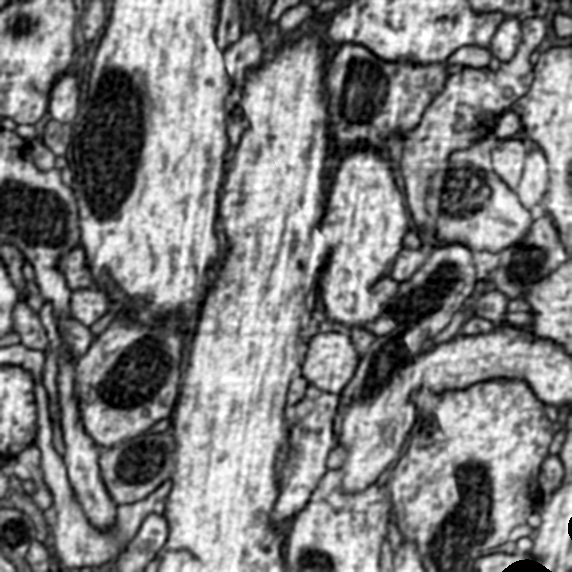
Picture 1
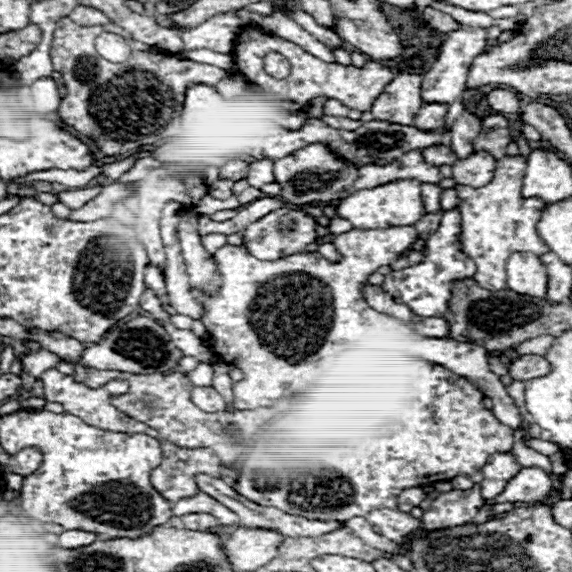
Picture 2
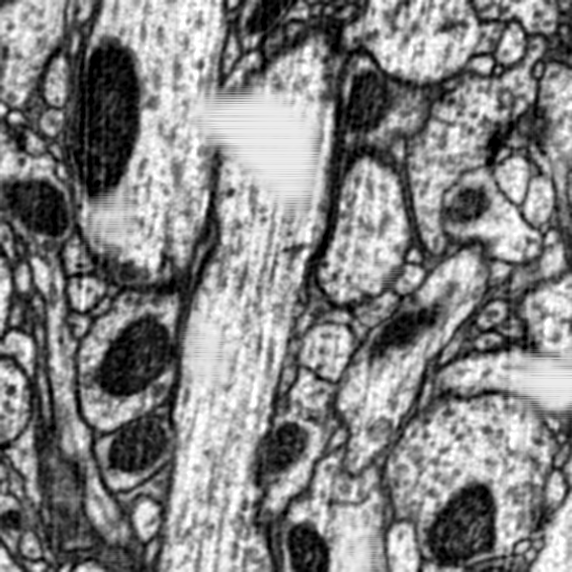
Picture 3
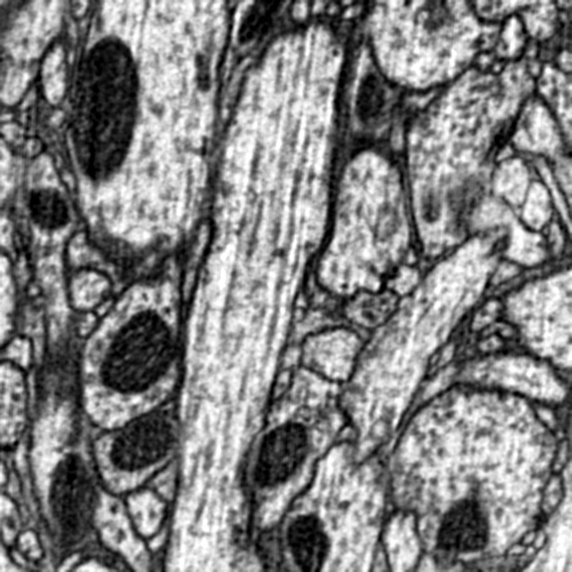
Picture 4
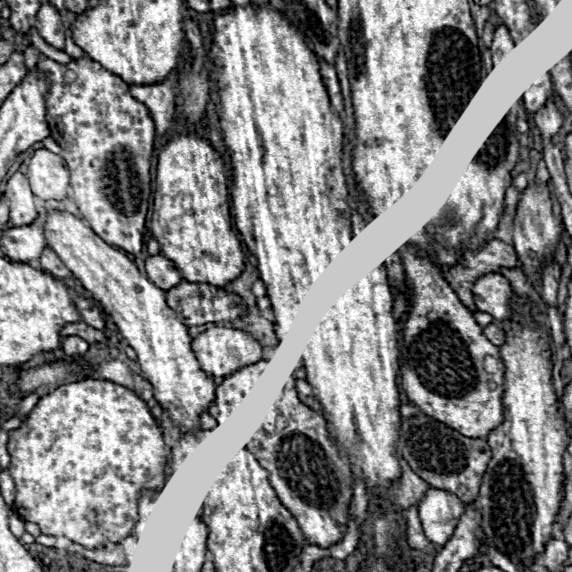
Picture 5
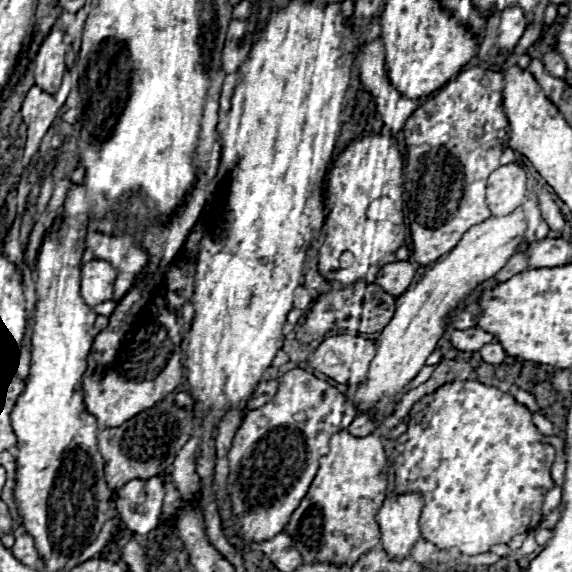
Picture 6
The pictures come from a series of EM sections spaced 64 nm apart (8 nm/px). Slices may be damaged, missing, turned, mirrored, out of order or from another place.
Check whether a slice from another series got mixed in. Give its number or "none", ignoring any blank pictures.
2

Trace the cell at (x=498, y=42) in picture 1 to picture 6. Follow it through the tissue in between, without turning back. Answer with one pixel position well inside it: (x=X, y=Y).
(x=513, y=27)

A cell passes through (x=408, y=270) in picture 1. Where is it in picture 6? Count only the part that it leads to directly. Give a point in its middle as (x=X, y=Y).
(x=396, y=278)

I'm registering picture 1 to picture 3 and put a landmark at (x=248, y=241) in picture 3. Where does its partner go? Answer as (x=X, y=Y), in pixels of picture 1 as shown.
(x=254, y=253)

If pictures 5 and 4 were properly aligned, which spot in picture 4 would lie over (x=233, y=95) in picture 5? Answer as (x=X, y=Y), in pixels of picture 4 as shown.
(x=327, y=103)

